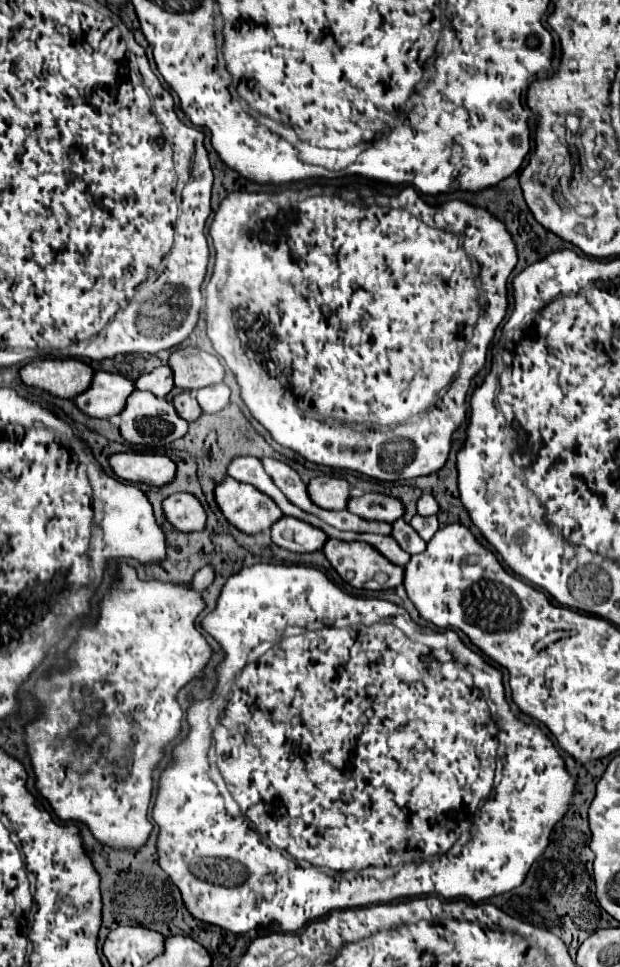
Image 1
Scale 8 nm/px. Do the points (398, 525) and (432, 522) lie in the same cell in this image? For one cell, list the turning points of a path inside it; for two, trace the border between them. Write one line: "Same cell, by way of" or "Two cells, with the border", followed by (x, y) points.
Two cells, with the border (410, 524), (414, 528), (414, 531), (416, 531), (416, 533), (418, 533), (418, 535), (420, 535), (420, 537), (427, 542)

